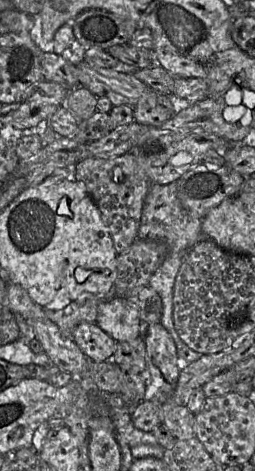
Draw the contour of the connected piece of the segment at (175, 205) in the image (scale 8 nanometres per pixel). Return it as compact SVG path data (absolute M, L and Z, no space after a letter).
M176 182L166 185L151 184L146 195L141 215L137 238L141 240L162 240L167 244L167 255L160 267L151 276L148 287L154 289L162 300L161 324L171 335L177 349L177 355L182 364L195 362L202 355L189 348L179 337L173 321L173 294L178 271L187 251L202 237L201 218L193 218L182 207L178 196Z

